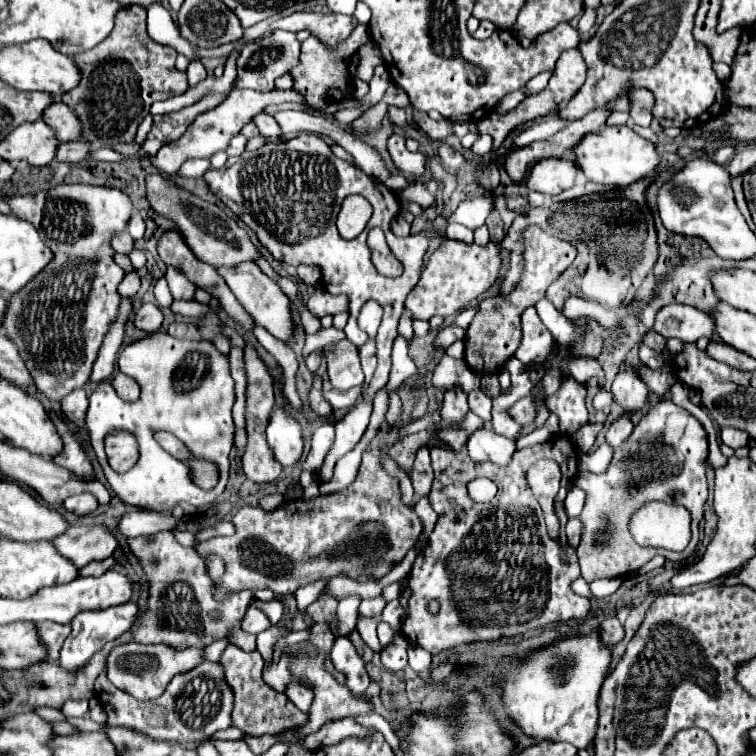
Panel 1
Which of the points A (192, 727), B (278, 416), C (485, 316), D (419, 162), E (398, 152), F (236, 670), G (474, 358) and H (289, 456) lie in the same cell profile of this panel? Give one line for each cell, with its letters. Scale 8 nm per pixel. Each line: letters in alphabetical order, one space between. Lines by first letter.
A
B H
C G
D E
F

